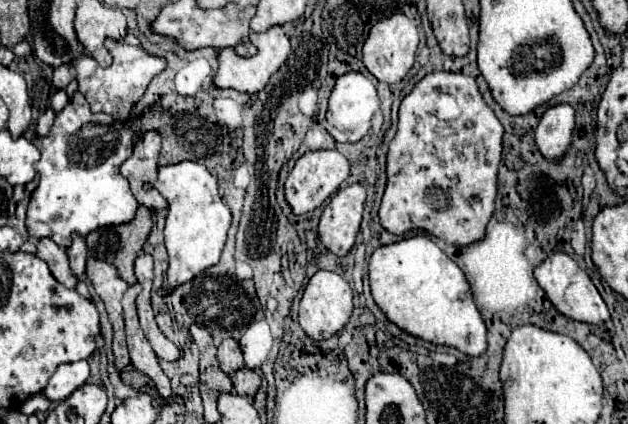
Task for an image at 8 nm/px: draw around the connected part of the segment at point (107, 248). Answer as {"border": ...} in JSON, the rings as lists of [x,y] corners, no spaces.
{"border":[[[139,205],[133,221],[123,223],[123,225],[99,227],[91,231],[85,237],[89,253],[93,257],[111,261],[117,267],[121,279],[133,285],[137,283],[137,277],[133,273],[133,261],[143,249],[147,235],[151,231],[151,225],[153,225],[151,209],[147,209],[145,205]]]}

